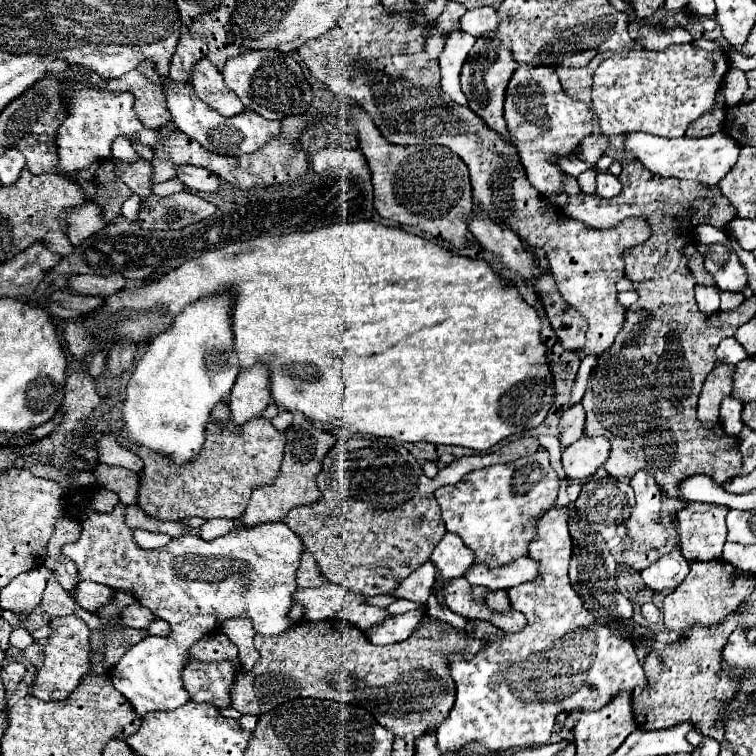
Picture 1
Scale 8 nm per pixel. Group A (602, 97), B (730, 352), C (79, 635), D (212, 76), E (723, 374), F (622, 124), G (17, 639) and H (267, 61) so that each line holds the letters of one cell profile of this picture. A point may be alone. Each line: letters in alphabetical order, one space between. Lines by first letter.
A F
B
C
D
E
G
H

